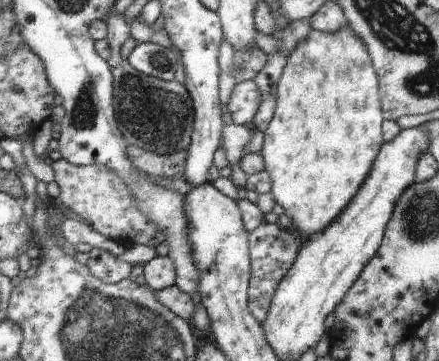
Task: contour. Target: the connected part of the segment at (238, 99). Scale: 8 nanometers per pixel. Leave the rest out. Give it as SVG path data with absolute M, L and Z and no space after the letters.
M251 79L238 83L228 101L228 111L232 124L251 126L260 108L260 93L256 83Z

